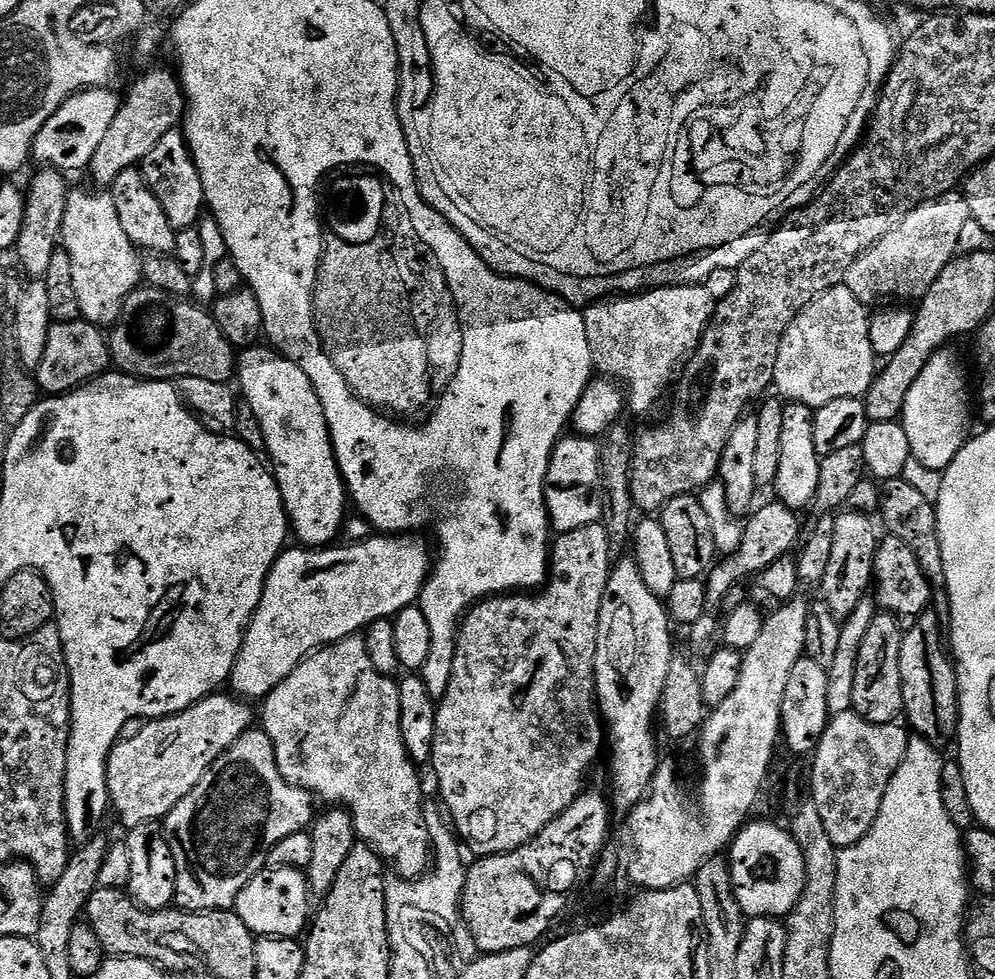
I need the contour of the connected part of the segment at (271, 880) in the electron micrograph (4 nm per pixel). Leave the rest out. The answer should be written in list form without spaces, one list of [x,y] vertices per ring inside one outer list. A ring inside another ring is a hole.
[[[269,867],[257,874],[240,891],[234,905],[234,911],[257,937],[286,936],[296,938],[301,935],[300,931],[302,931],[301,933],[305,931],[310,920],[308,896],[310,897],[308,877],[301,869]]]

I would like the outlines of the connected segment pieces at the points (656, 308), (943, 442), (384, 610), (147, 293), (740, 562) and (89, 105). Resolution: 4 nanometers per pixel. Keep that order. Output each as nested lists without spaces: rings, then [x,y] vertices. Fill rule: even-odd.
[[[699,284],[650,288],[647,292],[620,294],[589,303],[583,314],[595,371],[623,385],[631,407],[654,407],[664,391],[666,396],[673,387],[678,369],[696,351],[716,306],[708,286]]]
[[[952,350],[935,352],[926,362],[922,374],[910,386],[904,399],[902,423],[909,436],[911,459],[935,474],[943,473],[968,443],[970,430],[970,398],[964,368]]]
[[[376,534],[359,543],[345,543],[345,548],[285,547],[266,578],[260,604],[252,615],[252,622],[232,667],[231,691],[248,702],[263,701],[312,653],[347,636],[363,633],[376,621],[395,617],[403,608],[413,607],[419,601],[424,581],[428,579],[430,556],[428,560],[427,550],[412,539],[416,538],[408,534]]]
[[[151,286],[137,288],[124,301],[120,319],[110,332],[110,356],[115,367],[146,380],[175,382],[185,376],[228,384],[232,371],[238,368],[237,353],[216,325],[215,315],[199,303],[188,302]]]
[[[778,502],[773,503],[762,507],[755,514],[754,518],[749,520],[746,526],[746,532],[749,536],[743,538],[740,550],[726,557],[724,560],[722,558],[707,573],[706,600],[709,605],[723,605],[724,599],[732,587],[745,581],[744,578],[752,575],[754,572],[758,570],[760,572],[762,569],[771,566],[775,560],[794,550],[792,548],[800,534],[800,524],[797,518],[799,515],[787,505]]]
[[[89,88],[76,93],[47,122],[32,141],[31,155],[38,165],[47,165],[63,174],[80,172],[89,167],[94,158],[94,150],[98,150],[98,142],[106,138],[106,130],[110,130],[110,122],[118,114],[122,103],[121,97],[108,92],[104,88]]]

